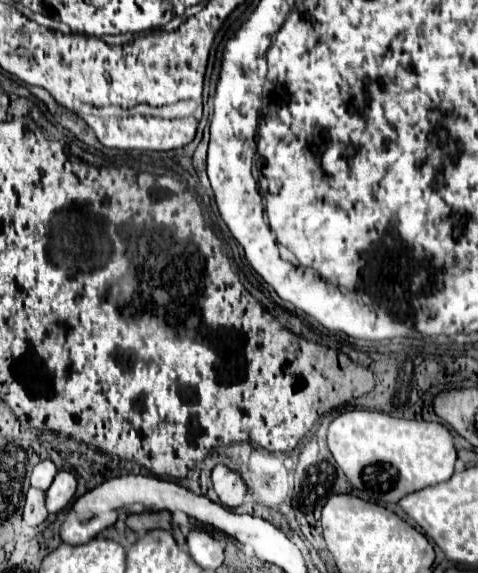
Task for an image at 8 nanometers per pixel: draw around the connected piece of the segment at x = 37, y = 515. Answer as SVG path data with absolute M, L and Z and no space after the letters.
M29 488L27 500L23 506L23 522L29 526L37 526L47 518L45 508L45 492L39 488Z

